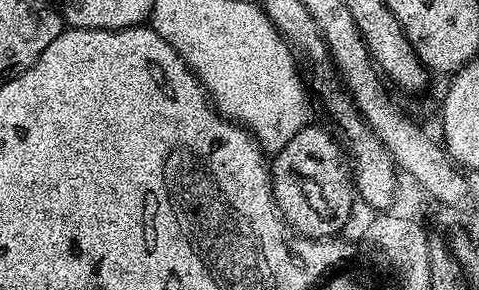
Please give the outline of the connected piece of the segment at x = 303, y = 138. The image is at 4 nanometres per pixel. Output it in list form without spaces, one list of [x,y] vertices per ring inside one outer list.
[[[310,124],[297,132],[281,150],[276,151],[274,158],[277,159],[272,159],[273,200],[277,203],[282,218],[291,223],[292,229],[298,235],[332,239],[349,222],[349,213],[353,210],[353,198],[355,202],[355,182],[351,177],[346,155],[345,158],[341,155],[342,143],[338,142],[323,127]]]

